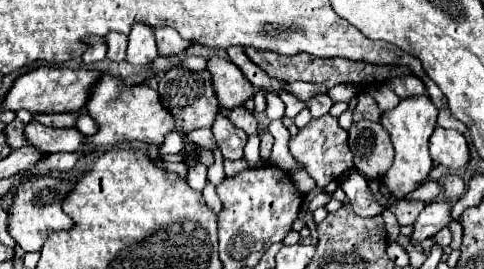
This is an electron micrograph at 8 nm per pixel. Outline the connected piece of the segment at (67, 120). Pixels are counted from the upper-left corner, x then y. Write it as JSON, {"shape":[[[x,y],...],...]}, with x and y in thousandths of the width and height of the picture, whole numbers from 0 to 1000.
{"shape":[[[143,416],[143,424],[81,424],[72,431],[76,454],[85,454],[89,468],[118,468],[118,476],[134,476],[134,468],[155,468],[159,424]]]}

